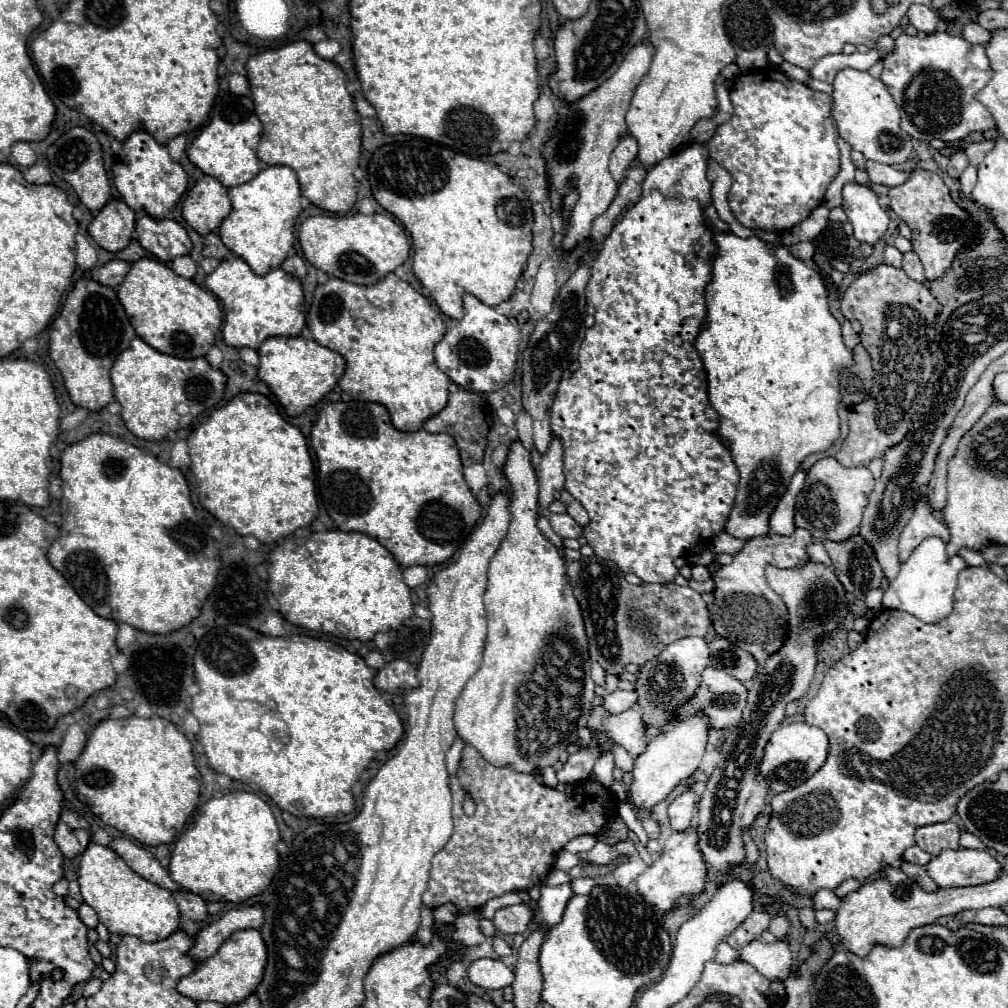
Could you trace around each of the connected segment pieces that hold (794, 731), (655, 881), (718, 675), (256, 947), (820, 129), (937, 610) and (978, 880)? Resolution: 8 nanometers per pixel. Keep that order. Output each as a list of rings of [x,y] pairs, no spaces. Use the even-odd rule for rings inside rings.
[[[789,723],[789,725],[779,727],[771,735],[765,747],[765,755],[761,759],[759,771],[765,777],[765,781],[769,783],[769,787],[775,793],[781,793],[795,785],[801,785],[815,771],[819,771],[827,759],[827,749],[829,749],[829,737],[819,727],[813,727],[807,723]]]
[[[693,829],[681,845],[675,849],[663,851],[659,859],[655,859],[645,873],[641,873],[635,881],[637,891],[643,895],[643,899],[653,905],[659,919],[663,919],[671,909],[679,905],[681,897],[697,897],[705,891],[705,877],[707,877],[707,863],[703,859],[703,853],[699,849],[699,833]]]
[[[707,667],[703,673],[701,687],[697,689],[697,695],[677,711],[677,719],[683,721],[685,715],[703,709],[713,729],[727,729],[739,725],[745,703],[747,689],[739,679],[715,667]]]
[[[245,929],[233,933],[219,951],[203,961],[195,973],[183,977],[177,985],[177,991],[193,1001],[219,1001],[225,1005],[237,1005],[245,1001],[261,983],[267,963],[267,947],[257,929]]]
[[[757,71],[735,79],[735,85],[731,89],[731,105],[731,119],[719,125],[719,129],[707,143],[707,151],[711,159],[721,163],[733,177],[729,207],[735,219],[749,229],[785,231],[795,227],[823,203],[823,195],[829,183],[839,173],[841,159],[835,141],[835,123],[831,119],[831,97],[789,79],[785,73],[779,73],[775,77],[773,71]]]
[[[929,537],[913,551],[909,561],[901,565],[899,575],[883,595],[883,607],[911,613],[923,623],[939,623],[953,609],[953,591],[957,585],[957,575],[965,567],[967,563],[961,557],[947,559],[945,543],[939,537]]]
[[[947,849],[929,861],[927,873],[939,887],[971,887],[995,881],[1003,869],[989,851]]]

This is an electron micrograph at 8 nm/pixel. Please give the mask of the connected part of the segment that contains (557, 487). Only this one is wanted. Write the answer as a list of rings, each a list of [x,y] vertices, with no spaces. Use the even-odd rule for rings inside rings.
[[[553,437],[549,451],[541,457],[541,469],[537,473],[541,509],[547,509],[553,501],[557,501],[561,491],[563,491],[565,475],[563,475],[561,457],[563,457],[563,445],[557,437]]]

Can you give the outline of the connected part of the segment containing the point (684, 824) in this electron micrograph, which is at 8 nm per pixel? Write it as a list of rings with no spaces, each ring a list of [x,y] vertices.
[[[689,789],[681,793],[671,805],[669,805],[669,823],[673,831],[685,831],[693,825],[693,813],[695,813],[695,793]]]

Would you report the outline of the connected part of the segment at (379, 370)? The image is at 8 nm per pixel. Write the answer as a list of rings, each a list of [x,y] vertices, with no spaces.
[[[389,273],[381,281],[367,287],[331,277],[327,283],[315,289],[307,315],[307,327],[311,329],[313,339],[319,345],[333,349],[345,357],[347,369],[339,379],[339,387],[355,401],[375,401],[385,405],[397,429],[417,431],[423,421],[427,421],[447,405],[449,377],[437,367],[433,357],[433,347],[445,335],[443,317],[421,293],[417,293],[395,273]]]

